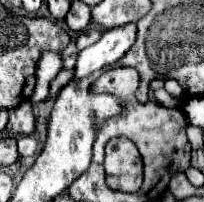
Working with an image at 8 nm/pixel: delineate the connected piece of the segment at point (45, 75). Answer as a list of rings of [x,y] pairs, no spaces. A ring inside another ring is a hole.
[[[44,49],[44,53],[40,55],[40,61],[36,65],[36,89],[30,97],[32,103],[38,103],[48,95],[50,81],[58,75],[58,71],[62,69],[62,63],[64,63],[62,53],[52,53],[52,49]]]

